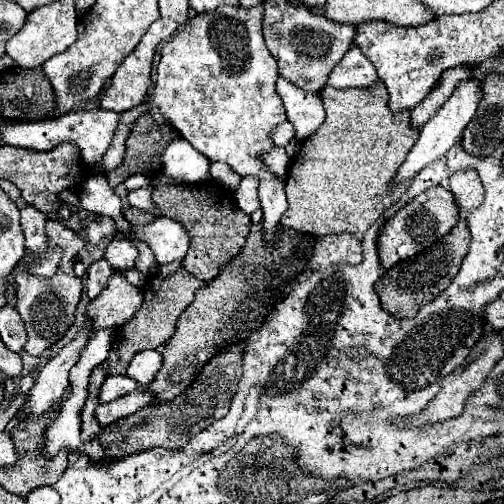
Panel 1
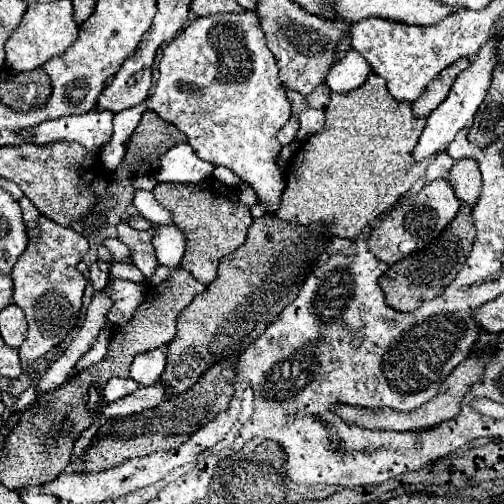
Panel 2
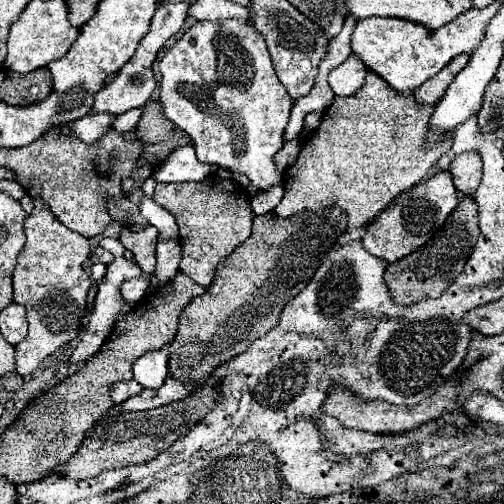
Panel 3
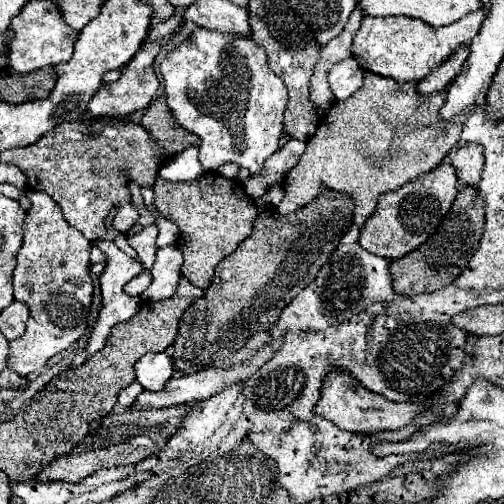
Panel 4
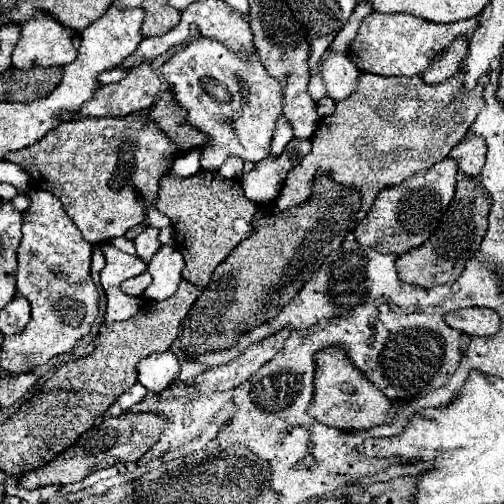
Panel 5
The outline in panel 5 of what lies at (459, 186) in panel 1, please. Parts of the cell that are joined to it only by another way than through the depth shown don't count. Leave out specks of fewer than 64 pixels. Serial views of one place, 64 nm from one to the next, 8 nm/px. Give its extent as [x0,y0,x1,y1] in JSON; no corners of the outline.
[450,136,486,176]

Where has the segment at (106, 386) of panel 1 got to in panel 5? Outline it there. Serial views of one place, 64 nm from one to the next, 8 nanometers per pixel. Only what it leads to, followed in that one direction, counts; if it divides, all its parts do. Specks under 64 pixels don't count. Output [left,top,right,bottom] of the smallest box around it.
[118,384,146,410]

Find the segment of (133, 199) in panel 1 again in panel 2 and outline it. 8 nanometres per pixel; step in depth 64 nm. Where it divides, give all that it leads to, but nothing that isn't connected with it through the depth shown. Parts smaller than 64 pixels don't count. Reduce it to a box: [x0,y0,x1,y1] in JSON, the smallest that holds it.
[134,190,172,226]

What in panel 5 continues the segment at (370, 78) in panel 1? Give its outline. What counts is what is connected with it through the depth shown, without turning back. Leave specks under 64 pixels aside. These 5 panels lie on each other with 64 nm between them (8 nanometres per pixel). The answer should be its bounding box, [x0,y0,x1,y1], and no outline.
[322,52,360,102]

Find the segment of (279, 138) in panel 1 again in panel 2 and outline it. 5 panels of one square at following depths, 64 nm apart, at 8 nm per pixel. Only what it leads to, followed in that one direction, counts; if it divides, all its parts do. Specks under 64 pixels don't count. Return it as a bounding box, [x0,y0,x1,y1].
[278,116,298,144]

